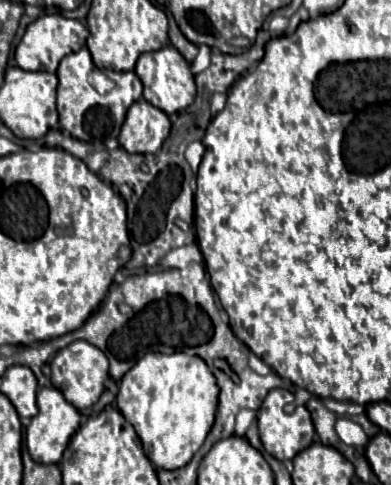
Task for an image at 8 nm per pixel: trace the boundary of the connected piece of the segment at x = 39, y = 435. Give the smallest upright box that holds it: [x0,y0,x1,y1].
[26,388,80,462]

